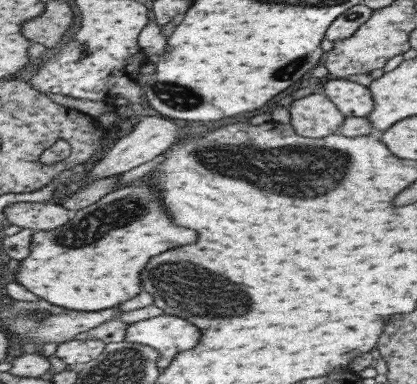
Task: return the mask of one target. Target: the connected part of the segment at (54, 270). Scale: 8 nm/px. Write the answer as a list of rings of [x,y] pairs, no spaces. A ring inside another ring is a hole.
[[[147,176],[73,213],[67,225],[34,235],[33,251],[23,261],[17,281],[35,295],[77,311],[101,311],[133,299],[143,291],[141,273],[155,255],[199,241],[199,233],[171,221]]]

